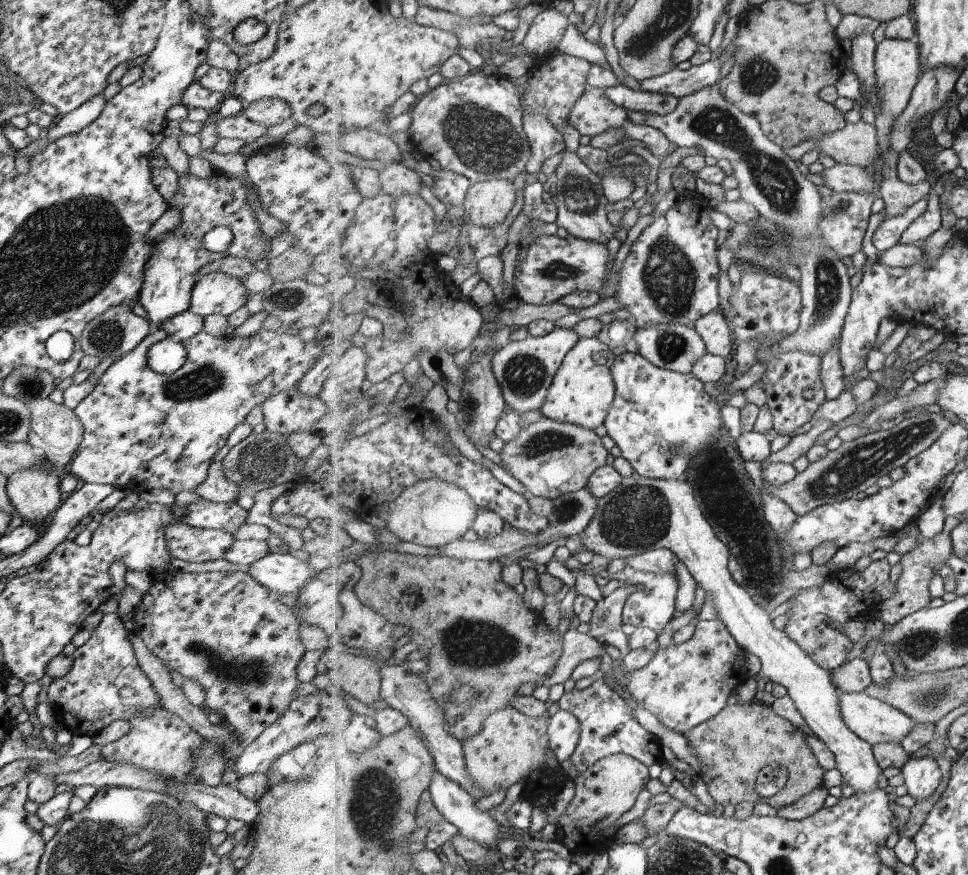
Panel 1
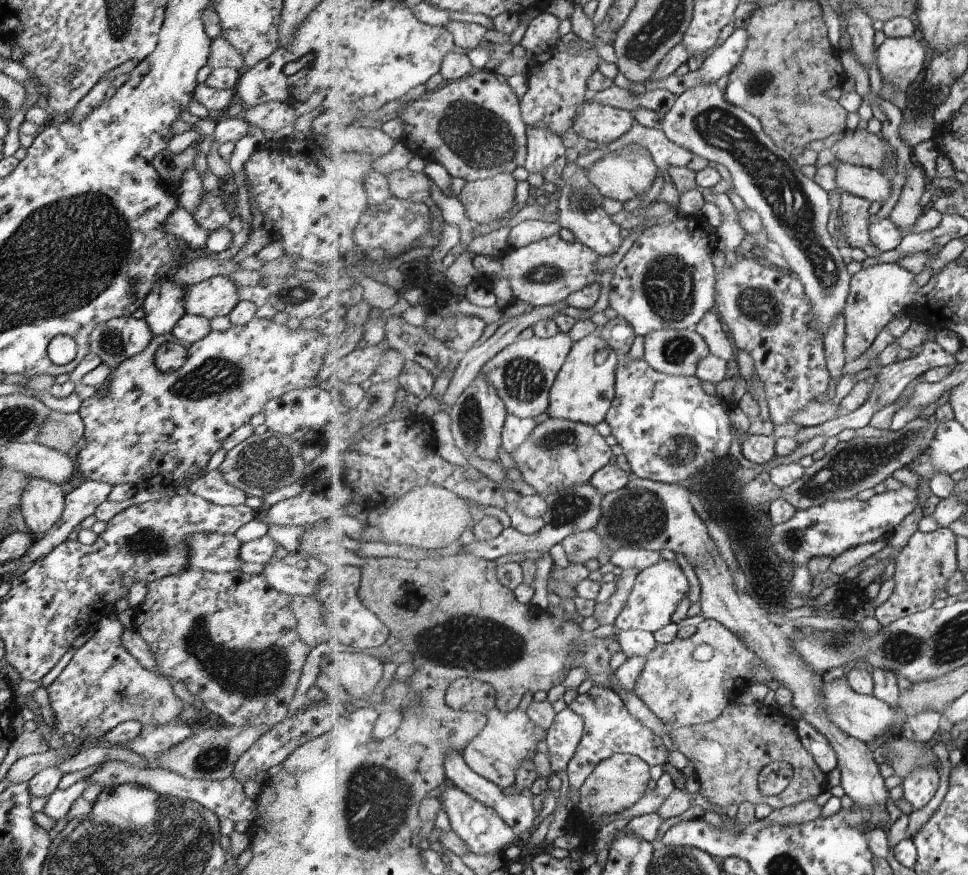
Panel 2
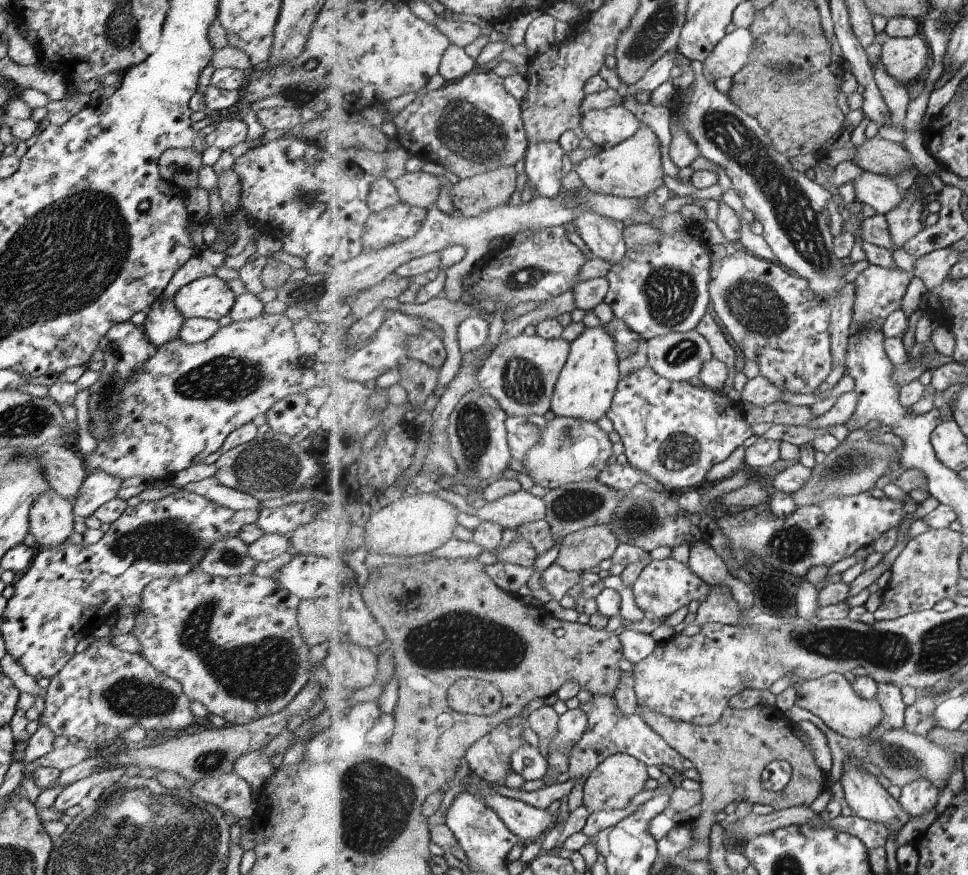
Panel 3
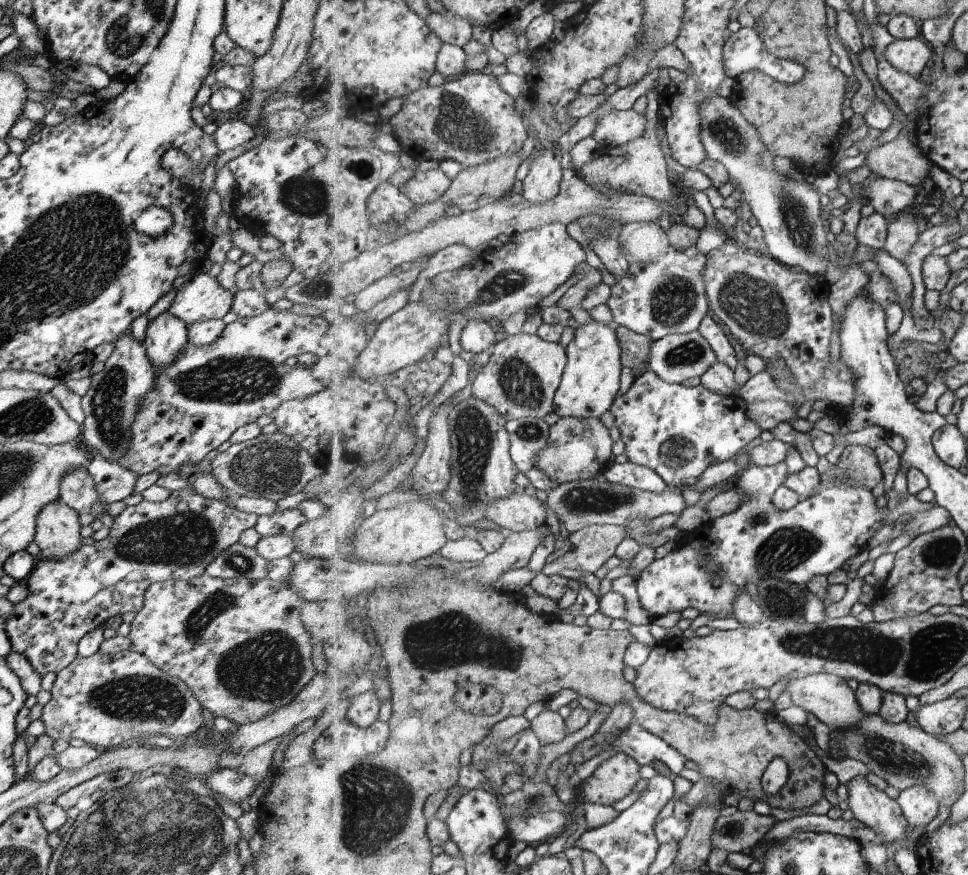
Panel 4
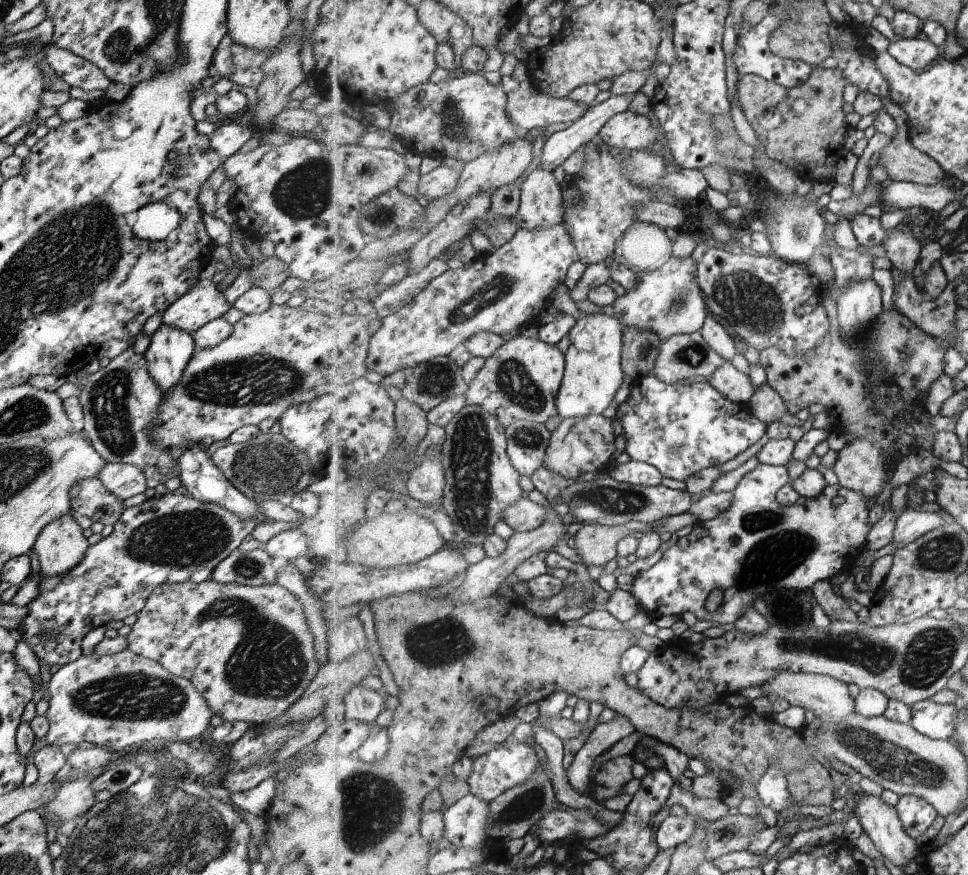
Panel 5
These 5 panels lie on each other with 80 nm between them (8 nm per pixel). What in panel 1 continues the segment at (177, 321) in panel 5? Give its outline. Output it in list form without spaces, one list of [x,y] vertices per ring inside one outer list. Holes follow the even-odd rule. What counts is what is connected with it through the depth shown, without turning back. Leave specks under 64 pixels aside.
[[[209,272],[193,284],[187,311],[201,317],[212,314],[227,317],[245,305],[247,292],[239,279]]]

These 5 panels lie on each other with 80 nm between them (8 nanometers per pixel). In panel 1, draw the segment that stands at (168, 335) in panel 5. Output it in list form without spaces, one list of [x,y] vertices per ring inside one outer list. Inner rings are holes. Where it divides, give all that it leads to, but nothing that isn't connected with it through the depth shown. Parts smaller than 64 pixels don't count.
[[[212,172],[209,178],[202,180],[195,176],[185,174],[177,175],[177,190],[173,194],[173,198],[168,202],[168,208],[171,210],[179,210],[179,216],[181,216],[181,224],[179,228],[167,232],[167,234],[159,237],[155,241],[155,246],[151,248],[149,252],[149,258],[145,260],[143,264],[143,282],[141,282],[141,288],[139,288],[139,300],[138,303],[143,307],[146,312],[148,324],[153,323],[158,329],[161,324],[165,324],[167,318],[171,316],[177,316],[181,312],[187,311],[189,307],[190,291],[195,284],[195,274],[201,266],[213,262],[221,256],[231,256],[237,258],[244,258],[251,262],[255,260],[265,259],[267,252],[270,250],[267,238],[263,238],[263,234],[259,232],[259,223],[253,216],[253,210],[251,206],[247,205],[247,188],[241,180],[237,180],[235,176],[229,176],[223,172]],[[217,226],[227,226],[231,230],[231,244],[225,254],[219,254],[215,252],[209,252],[203,246],[201,238],[209,230],[216,228]]]

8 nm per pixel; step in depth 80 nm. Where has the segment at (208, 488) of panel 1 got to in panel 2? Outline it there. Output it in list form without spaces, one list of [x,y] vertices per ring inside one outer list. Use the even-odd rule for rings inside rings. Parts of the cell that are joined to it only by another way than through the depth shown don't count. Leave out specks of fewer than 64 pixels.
[[[218,469],[189,482],[189,492],[219,506],[243,506],[246,495],[223,481]]]

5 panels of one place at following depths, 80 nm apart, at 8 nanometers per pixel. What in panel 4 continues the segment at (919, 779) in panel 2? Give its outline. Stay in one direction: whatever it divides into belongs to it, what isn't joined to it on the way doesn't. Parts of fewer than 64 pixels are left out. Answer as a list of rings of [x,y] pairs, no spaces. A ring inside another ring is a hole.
[[[923,786],[909,788],[897,799],[909,826],[926,825],[937,816],[939,804],[935,794]]]

